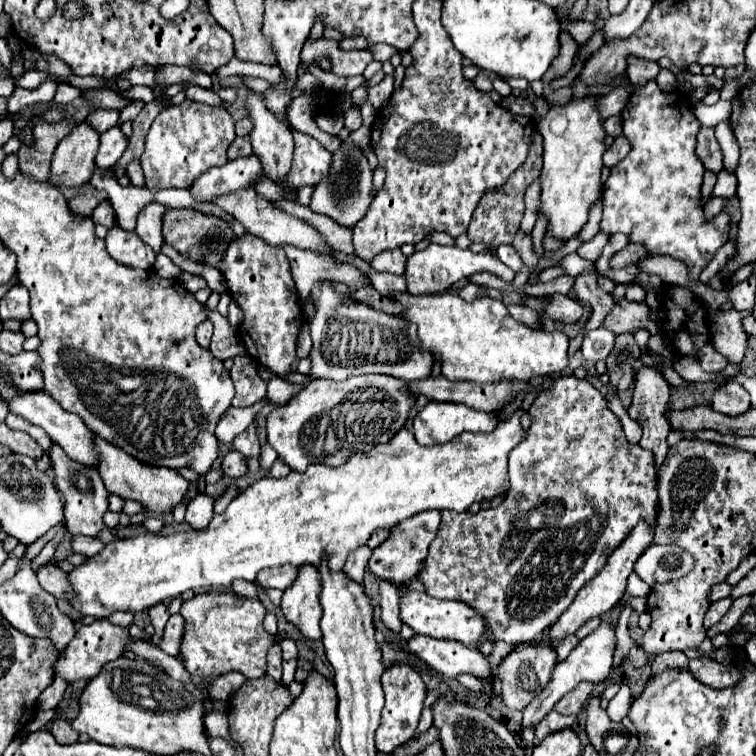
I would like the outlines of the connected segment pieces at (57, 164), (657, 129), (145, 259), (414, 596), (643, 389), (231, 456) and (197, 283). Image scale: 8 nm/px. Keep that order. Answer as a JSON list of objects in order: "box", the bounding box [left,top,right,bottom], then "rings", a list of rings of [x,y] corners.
[{"box":[46,123,100,191],"rings":[[[88,123],[74,127],[56,147],[46,183],[62,191],[74,191],[88,185],[96,169],[94,157],[98,151],[98,137],[100,135]]]},{"box":[600,81,730,279],"rings":[[[648,81],[646,85],[634,87],[620,117],[622,135],[628,139],[632,149],[616,167],[610,169],[610,175],[604,183],[604,213],[600,221],[600,231],[606,235],[620,231],[630,239],[630,243],[644,245],[648,255],[670,255],[674,259],[680,259],[686,263],[688,275],[692,279],[698,279],[700,271],[712,261],[714,253],[728,241],[730,233],[730,215],[726,211],[718,213],[712,221],[704,217],[700,193],[704,165],[694,153],[696,135],[702,125],[694,117],[682,91],[662,93],[656,81]]]},{"box":[106,225,154,269],"rings":[[[118,225],[108,229],[106,235],[106,249],[112,259],[128,267],[150,269],[154,263],[154,251],[146,245],[136,231],[126,231]]]},{"box":[400,591,488,647],"rings":[[[408,591],[400,599],[400,619],[408,627],[412,627],[414,633],[418,633],[418,635],[428,635],[434,639],[452,639],[452,641],[460,641],[468,647],[476,647],[478,641],[488,633],[488,625],[486,625],[484,617],[478,611],[474,611],[472,607],[468,607],[466,603],[434,599],[426,593],[414,593],[414,591]]]},{"box":[628,365,670,467],"rings":[[[646,365],[640,367],[636,373],[636,379],[634,379],[634,397],[632,397],[632,403],[628,407],[628,415],[642,427],[644,433],[642,433],[640,445],[654,453],[658,467],[660,467],[660,463],[664,463],[664,457],[668,451],[668,443],[666,443],[666,437],[670,433],[668,401],[670,401],[670,385],[666,383],[666,379],[652,367],[646,367]]]},{"box":[222,451,248,479],"rings":[[[230,451],[224,455],[222,459],[222,473],[226,477],[232,477],[232,479],[238,479],[242,475],[246,475],[248,467],[246,467],[246,459],[238,453],[238,451]]]},{"box":[180,273,204,293],"rings":[[[182,273],[182,275],[180,275],[180,283],[184,283],[184,287],[186,287],[190,293],[194,293],[194,291],[198,291],[198,289],[204,287],[202,277],[196,277],[196,275],[190,275],[190,273]]]}]

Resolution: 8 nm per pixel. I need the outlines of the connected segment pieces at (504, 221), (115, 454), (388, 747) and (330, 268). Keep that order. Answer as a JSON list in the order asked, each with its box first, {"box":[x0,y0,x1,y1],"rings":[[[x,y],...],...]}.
[{"box":[466,131,543,253],"rings":[[[534,131],[526,161],[510,175],[502,187],[496,187],[482,195],[482,199],[476,205],[476,211],[472,213],[472,221],[466,231],[466,235],[472,243],[484,243],[492,253],[496,253],[496,249],[500,245],[512,245],[512,241],[520,229],[520,221],[522,221],[522,213],[524,213],[524,193],[526,193],[528,185],[540,177],[540,171],[542,171],[543,145],[542,135],[538,131]]]},{"box":[94,435,188,513],"rings":[[[94,435],[94,451],[98,455],[96,471],[100,473],[106,489],[114,495],[120,495],[122,499],[134,499],[134,501],[144,503],[148,511],[154,511],[154,513],[172,511],[180,503],[184,493],[188,491],[188,481],[182,475],[178,475],[178,471],[168,469],[168,467],[154,467],[154,465],[140,463],[138,459],[128,455],[124,449],[116,447],[114,443],[108,443],[106,439],[98,435]]]},{"box":[376,665,426,753],"rings":[[[392,665],[384,671],[382,675],[382,687],[386,693],[386,703],[382,709],[382,721],[380,727],[376,731],[376,749],[384,751],[384,753],[392,753],[398,745],[402,745],[404,741],[408,741],[420,721],[420,711],[424,707],[426,701],[426,683],[422,681],[422,677],[410,667],[410,665]]]},{"box":[282,245,366,299],"rings":[[[286,245],[282,249],[290,261],[290,271],[292,271],[296,289],[298,289],[300,297],[304,297],[304,299],[310,295],[312,285],[322,279],[340,281],[340,283],[350,285],[352,289],[358,289],[366,283],[364,273],[360,273],[354,265],[340,263],[330,255],[310,251],[310,249],[300,249],[294,245]]]}]

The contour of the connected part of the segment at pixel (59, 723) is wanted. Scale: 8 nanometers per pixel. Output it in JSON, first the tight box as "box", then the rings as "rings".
{"box":[50,719,78,745],"rings":[[[54,719],[50,731],[52,731],[56,743],[60,743],[60,745],[74,745],[78,741],[78,733],[70,727],[70,723],[66,719]]]}

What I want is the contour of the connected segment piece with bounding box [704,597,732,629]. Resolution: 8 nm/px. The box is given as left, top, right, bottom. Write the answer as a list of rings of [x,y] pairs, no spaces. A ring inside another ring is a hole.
[[[726,597],[726,599],[720,599],[720,601],[716,601],[716,603],[712,603],[710,605],[710,609],[708,609],[708,613],[706,613],[706,619],[704,619],[704,627],[706,629],[712,629],[724,615],[726,615],[726,611],[730,609],[730,605],[732,605],[732,599],[730,597]]]

